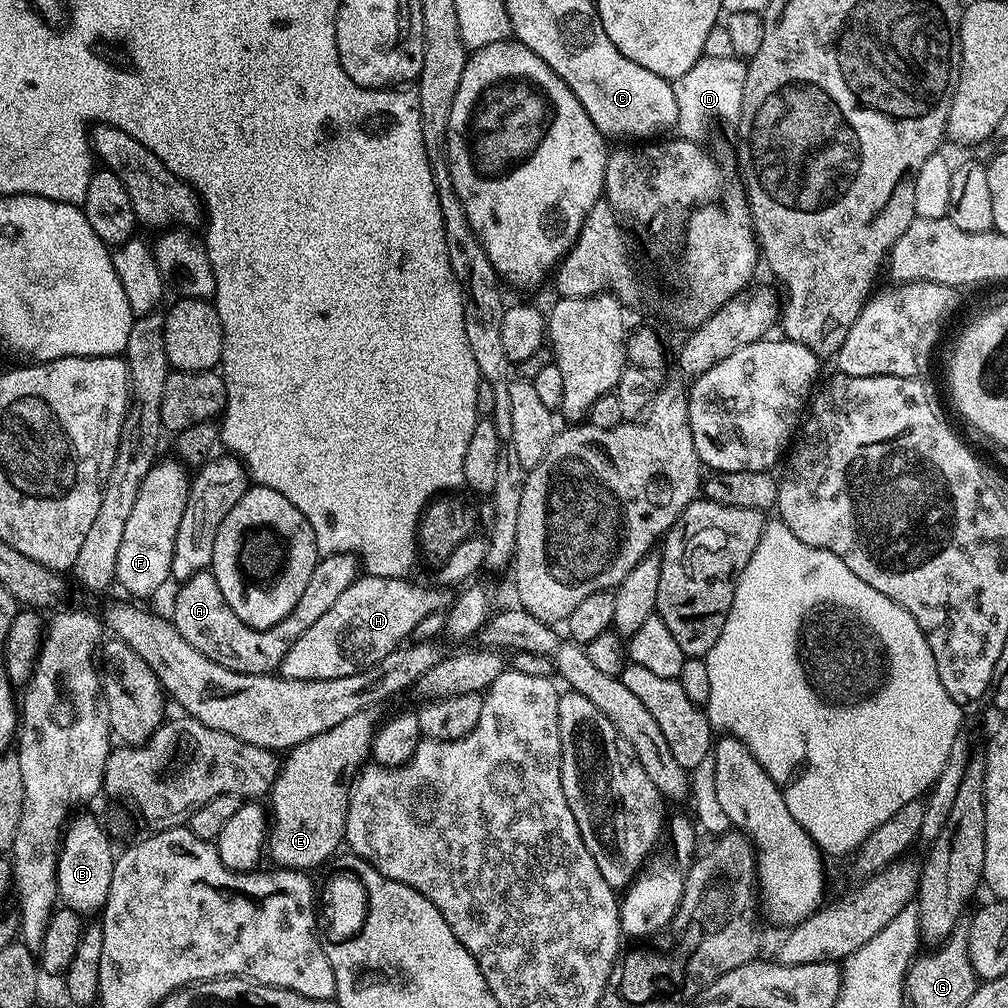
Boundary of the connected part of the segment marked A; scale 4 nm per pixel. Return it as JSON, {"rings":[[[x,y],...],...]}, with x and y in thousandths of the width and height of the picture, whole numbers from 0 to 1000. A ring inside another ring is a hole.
{"rings":[[[336,548],[330,552],[314,555],[312,562],[312,569],[308,569],[308,577],[304,577],[304,585],[300,585],[300,593],[296,593],[296,601],[280,617],[276,617],[267,623],[249,623],[228,605],[224,593],[220,593],[220,585],[216,585],[216,577],[210,572],[209,566],[203,565],[192,569],[188,575],[182,576],[171,595],[171,607],[169,614],[171,620],[200,649],[211,652],[216,661],[224,661],[233,667],[240,669],[270,669],[277,664],[282,650],[288,645],[288,641],[327,601],[339,590],[339,585],[353,576],[358,570],[359,560],[348,548]]]}

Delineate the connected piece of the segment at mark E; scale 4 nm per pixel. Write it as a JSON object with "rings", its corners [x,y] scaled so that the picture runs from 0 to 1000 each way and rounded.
{"rings":[[[368,705],[347,708],[347,712],[343,712],[343,716],[335,716],[335,720],[327,720],[327,724],[300,736],[283,749],[286,751],[281,751],[268,785],[270,814],[264,826],[264,849],[265,852],[271,853],[273,856],[271,858],[275,862],[311,863],[310,861],[315,860],[320,853],[327,852],[336,843],[337,837],[339,841],[342,836],[341,820],[343,819],[346,783],[343,774],[341,778],[341,769],[348,762],[356,763],[366,751],[371,729],[369,709]]]}

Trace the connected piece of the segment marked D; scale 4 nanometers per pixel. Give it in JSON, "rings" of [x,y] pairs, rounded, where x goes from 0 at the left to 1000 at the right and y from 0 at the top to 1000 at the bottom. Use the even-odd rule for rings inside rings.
{"rings":[[[697,55],[681,73],[666,80],[669,97],[673,101],[671,129],[676,138],[696,143],[705,135],[710,125],[714,123],[722,127],[730,125],[734,119],[736,91],[739,89],[738,72],[727,73],[727,67],[731,63],[734,63],[731,57],[706,58]],[[709,67],[711,73],[708,73]]]}

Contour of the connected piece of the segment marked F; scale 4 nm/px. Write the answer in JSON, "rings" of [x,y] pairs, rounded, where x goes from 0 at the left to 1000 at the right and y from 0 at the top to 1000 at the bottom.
{"rings":[[[156,455],[149,470],[141,474],[141,483],[129,505],[129,514],[125,514],[121,542],[117,542],[114,578],[120,579],[131,591],[147,591],[157,586],[163,578],[168,578],[171,570],[173,538],[177,522],[181,522],[181,506],[185,506],[188,479],[188,465],[175,456]]]}

